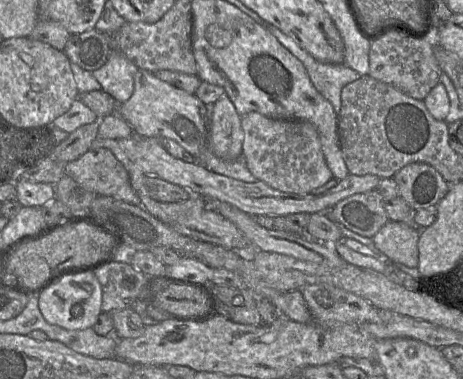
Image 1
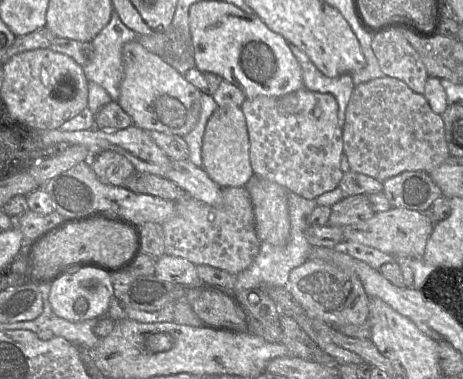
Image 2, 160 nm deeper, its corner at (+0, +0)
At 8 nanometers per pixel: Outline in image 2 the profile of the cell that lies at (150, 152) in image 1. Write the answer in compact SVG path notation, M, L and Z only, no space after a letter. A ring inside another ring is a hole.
M135 125L124 129L89 129L79 131L63 131L61 129L44 130L40 132L40 138L45 144L68 142L71 145L82 145L90 151L90 158L97 152L106 150L115 151L126 157L133 165L135 171L150 173L165 177L172 168L173 160L170 159L154 142L148 131Z

